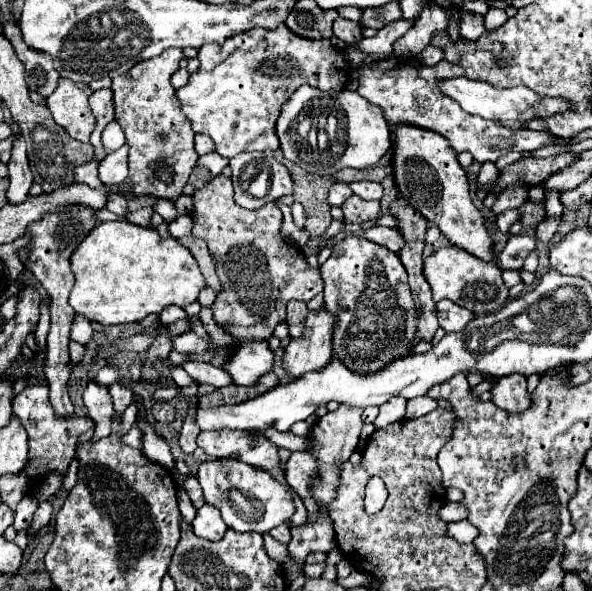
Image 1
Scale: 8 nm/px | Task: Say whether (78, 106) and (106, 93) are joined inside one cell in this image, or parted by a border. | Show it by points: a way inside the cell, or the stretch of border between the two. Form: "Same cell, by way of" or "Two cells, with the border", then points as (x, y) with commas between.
Two cells, with the border (90, 143), (90, 138), (95, 128), (95, 118), (89, 107), (89, 97), (93, 94), (93, 92)

